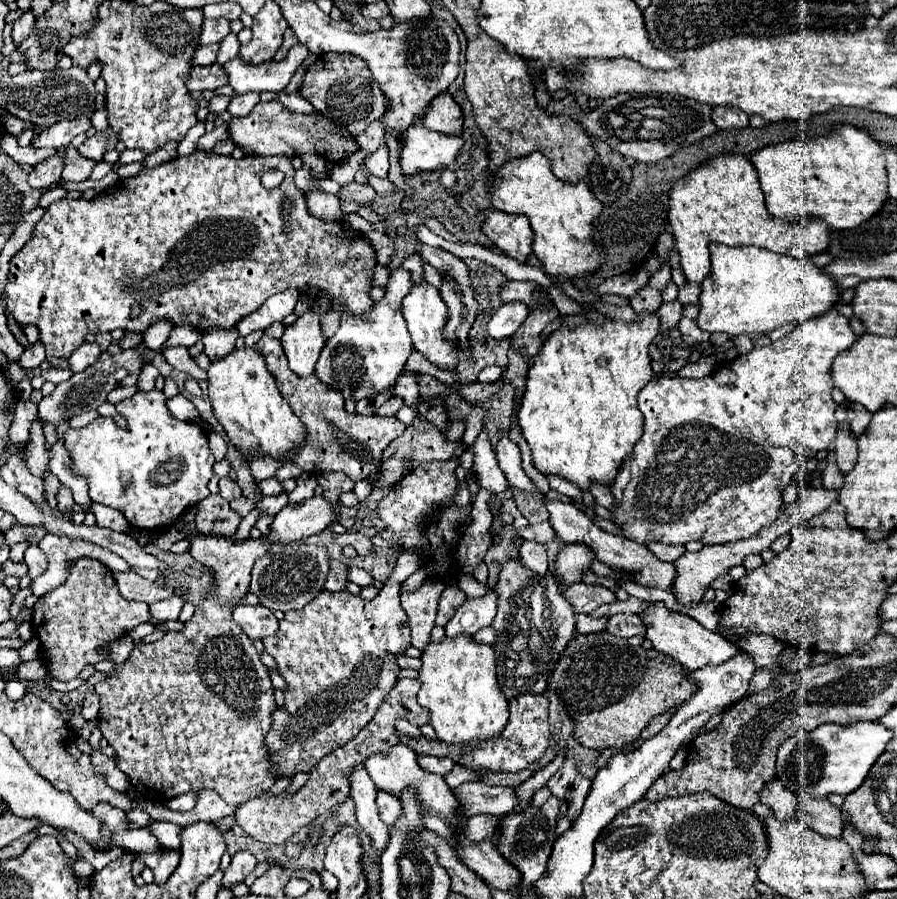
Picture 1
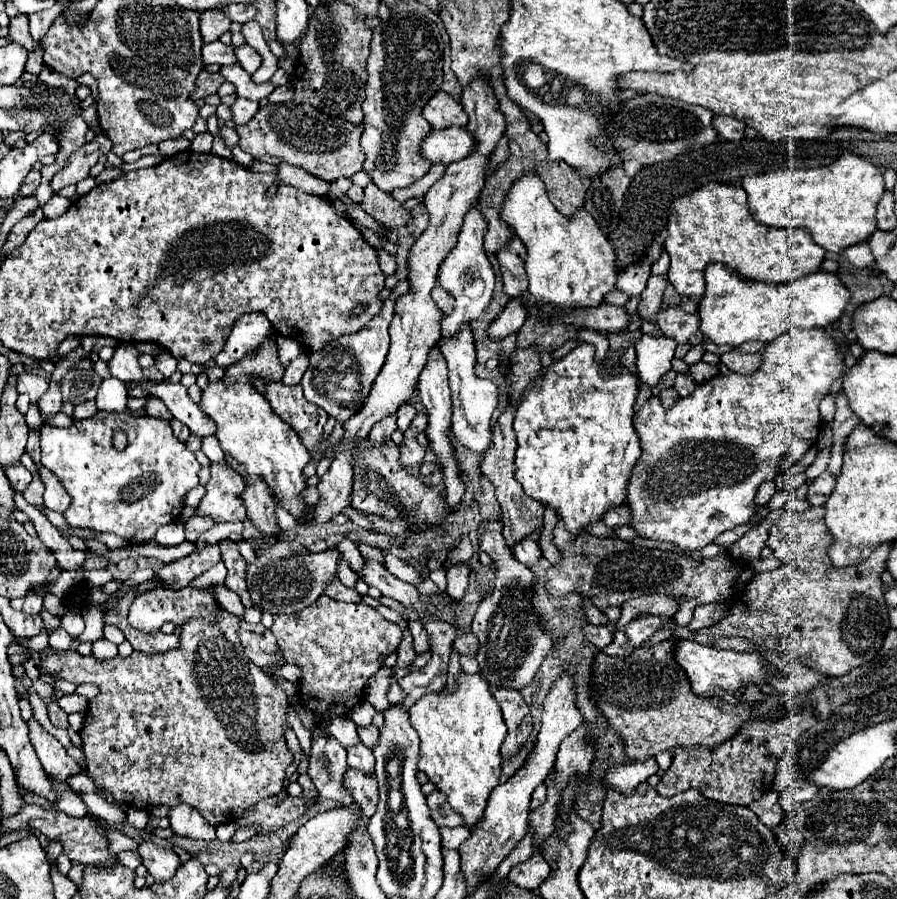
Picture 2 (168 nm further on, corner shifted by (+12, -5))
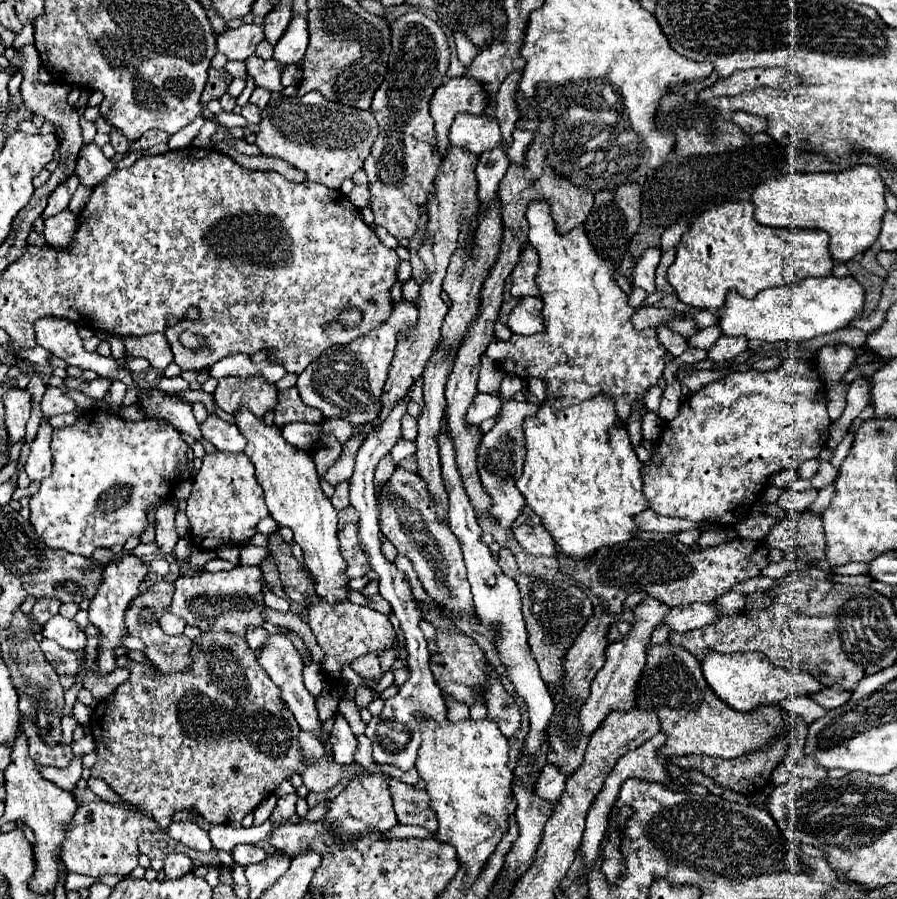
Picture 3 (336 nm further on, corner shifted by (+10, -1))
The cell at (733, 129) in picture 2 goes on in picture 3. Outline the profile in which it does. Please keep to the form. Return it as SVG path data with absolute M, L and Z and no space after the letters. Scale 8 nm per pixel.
M734 112L732 122L736 126L740 126L742 132L746 132L746 134L756 134L756 132L766 130L766 120L764 118L758 118L758 116L752 116L752 114L746 114L746 112Z

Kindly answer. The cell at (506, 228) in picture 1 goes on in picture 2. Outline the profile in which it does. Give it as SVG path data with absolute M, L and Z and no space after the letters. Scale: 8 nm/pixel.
M514 236L512 242L496 254L496 258L502 270L504 292L512 298L520 298L524 292L528 292L528 278L524 272L526 246Z

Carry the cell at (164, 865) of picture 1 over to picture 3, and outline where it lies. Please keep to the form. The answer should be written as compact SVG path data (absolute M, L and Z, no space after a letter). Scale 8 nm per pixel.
M170 854L164 860L164 874L166 878L180 878L192 870L192 860L184 854Z

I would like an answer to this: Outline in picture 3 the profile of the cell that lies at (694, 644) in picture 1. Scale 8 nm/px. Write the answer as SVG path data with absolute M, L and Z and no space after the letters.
M708 650L704 660L700 660L704 678L714 694L730 704L734 710L748 712L756 706L768 706L772 702L782 702L788 696L802 694L808 696L816 690L822 690L822 684L816 682L808 672L802 670L786 670L774 666L764 654L758 652L734 652L734 654L720 654L716 650Z

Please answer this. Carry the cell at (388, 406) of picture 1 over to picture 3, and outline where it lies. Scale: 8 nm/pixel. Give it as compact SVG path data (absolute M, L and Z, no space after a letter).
M386 454L384 458L380 458L380 462L378 462L378 466L376 466L376 476L374 476L376 490L382 486L382 482L386 482L386 480L392 476L394 468L396 468L396 464L394 464L394 460L392 460L392 454Z

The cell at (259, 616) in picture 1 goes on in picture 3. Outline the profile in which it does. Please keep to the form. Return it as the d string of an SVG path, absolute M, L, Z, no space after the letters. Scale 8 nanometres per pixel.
M270 634L270 636L268 636L268 642L258 650L258 664L264 668L264 672L270 676L270 680L272 680L276 686L280 686L280 690L282 690L282 700L284 700L286 706L292 710L298 726L300 726L302 730L314 734L322 744L326 744L326 746L328 746L328 750L326 750L326 760L334 760L330 742L324 742L324 740L322 740L324 728L322 728L322 722L320 722L320 718L318 718L318 710L316 710L316 706L314 706L314 698L308 694L308 690L306 690L304 684L302 684L302 666L304 666L304 662L302 662L298 650L294 648L294 644L292 644L288 638L280 636L280 634Z

